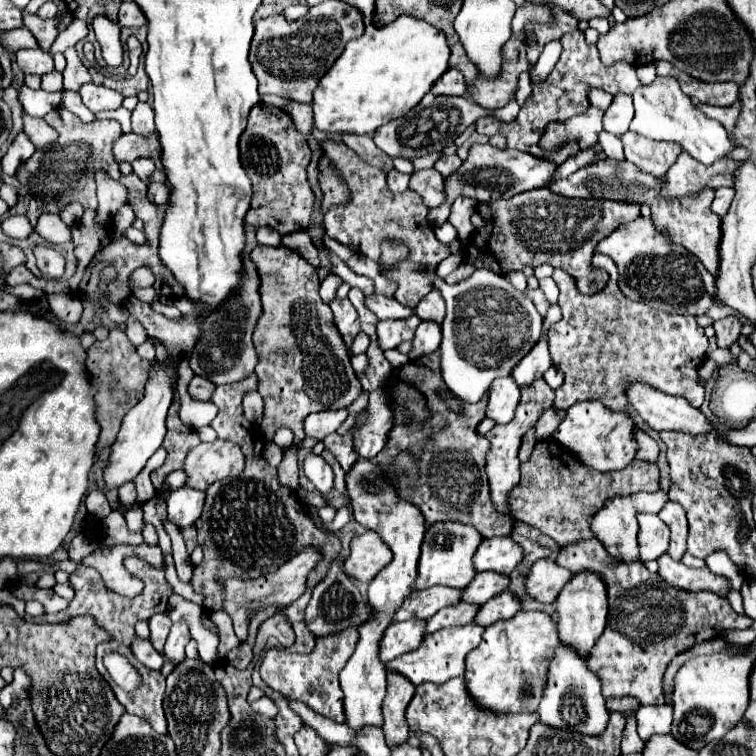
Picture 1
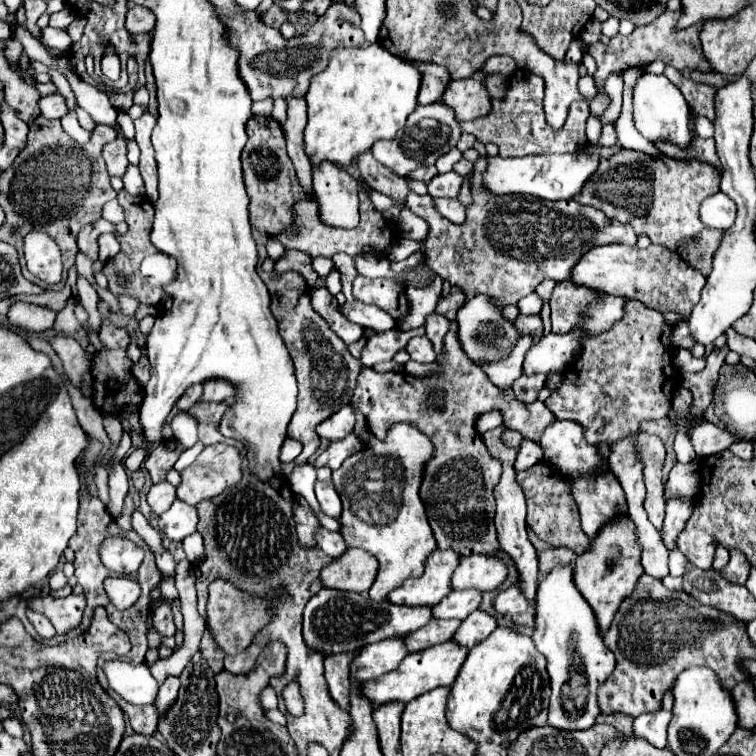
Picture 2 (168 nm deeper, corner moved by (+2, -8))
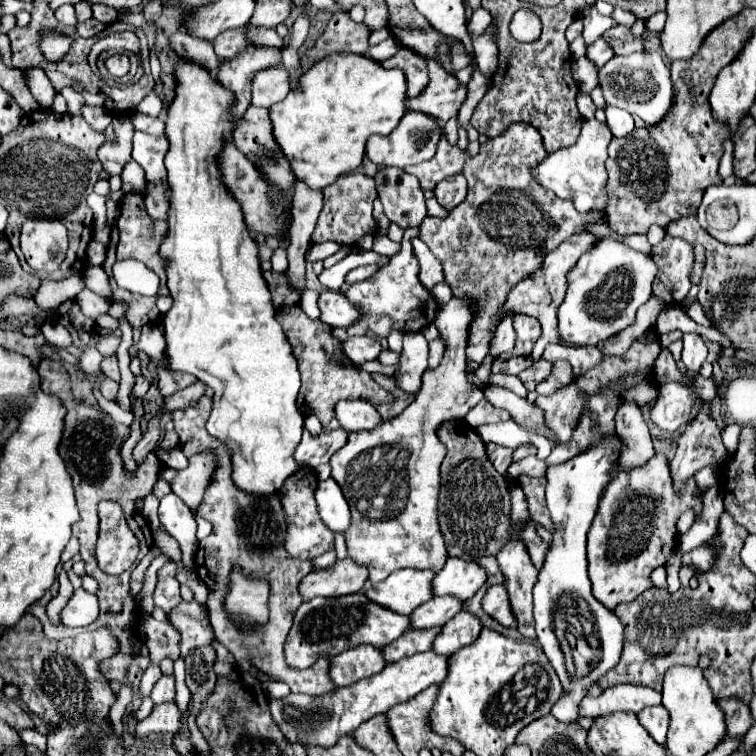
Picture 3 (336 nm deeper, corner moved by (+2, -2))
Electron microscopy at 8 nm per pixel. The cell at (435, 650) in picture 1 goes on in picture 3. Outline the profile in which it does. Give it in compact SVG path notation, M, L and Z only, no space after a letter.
M435 651L415 653L411 657L399 659L395 663L389 663L373 677L361 679L355 685L349 687L337 687L331 693L319 695L319 697L307 697L301 693L291 693L283 699L273 699L269 703L271 717L281 729L281 733L287 737L289 743L301 743L307 745L323 745L325 749L335 745L339 737L351 735L361 723L367 719L387 713L393 705L405 703L429 685L439 685L447 677L447 657L437 655Z

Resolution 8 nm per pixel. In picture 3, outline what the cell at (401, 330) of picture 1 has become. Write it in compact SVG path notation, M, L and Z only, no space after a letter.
M371 335L351 337L343 341L343 353L347 355L349 361L353 361L355 365L361 365L365 361L377 359L377 355L381 353L381 343Z

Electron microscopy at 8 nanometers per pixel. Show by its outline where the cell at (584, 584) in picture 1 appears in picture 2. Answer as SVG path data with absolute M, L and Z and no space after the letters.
M623 517L609 525L605 525L599 535L591 541L591 549L575 559L575 587L587 599L589 607L595 611L599 621L599 631L605 633L611 625L611 619L619 607L619 603L631 595L637 579L643 575L643 567L639 563L639 545L635 537L635 525L631 519Z

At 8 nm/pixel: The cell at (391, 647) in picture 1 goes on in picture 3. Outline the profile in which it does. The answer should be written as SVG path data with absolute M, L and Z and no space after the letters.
M359 645L329 661L329 677L337 687L345 687L379 673L383 667L385 661L381 649L375 649L373 645Z

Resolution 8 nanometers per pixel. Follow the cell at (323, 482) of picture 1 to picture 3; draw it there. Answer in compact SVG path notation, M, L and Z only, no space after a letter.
M331 477L325 481L319 481L315 499L317 499L317 507L323 523L333 533L345 535L345 531L351 525L351 511L349 511L347 499L343 497L341 487Z

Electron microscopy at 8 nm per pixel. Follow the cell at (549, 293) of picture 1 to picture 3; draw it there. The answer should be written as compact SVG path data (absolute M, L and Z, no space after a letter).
M441 337L429 343L429 369L435 369L439 365L439 361L443 358L443 353L445 353L445 345L443 345Z

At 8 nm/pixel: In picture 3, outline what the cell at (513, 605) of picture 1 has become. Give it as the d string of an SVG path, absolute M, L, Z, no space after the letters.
M459 611L447 625L441 627L439 635L433 641L433 651L439 655L451 655L457 649L471 645L481 633L481 621L465 611Z

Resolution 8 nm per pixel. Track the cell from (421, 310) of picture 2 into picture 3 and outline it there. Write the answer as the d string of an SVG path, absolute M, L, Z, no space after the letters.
M413 237L411 239L411 245L413 245L413 251L419 259L419 265L421 265L421 281L427 289L431 289L435 283L439 283L441 279L445 279L443 275L443 265L437 257L433 257L433 253L427 249L427 245L419 239L419 237Z

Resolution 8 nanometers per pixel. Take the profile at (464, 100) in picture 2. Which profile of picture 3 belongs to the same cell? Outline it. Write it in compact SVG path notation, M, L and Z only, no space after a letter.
M423 59L429 67L429 83L417 97L407 99L405 105L409 111L427 113L429 117L445 123L451 117L457 117L457 111L465 101L467 87L459 85L453 75L449 75L439 63L435 63L435 59Z

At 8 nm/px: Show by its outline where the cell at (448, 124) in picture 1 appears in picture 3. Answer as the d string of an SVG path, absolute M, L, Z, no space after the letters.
M407 111L403 115L403 121L397 125L397 129L391 135L369 137L367 157L375 165L391 165L391 167L399 167L399 169L403 169L407 165L419 165L435 155L439 137L441 137L441 125L433 117L427 117L427 115L417 113L417 111Z

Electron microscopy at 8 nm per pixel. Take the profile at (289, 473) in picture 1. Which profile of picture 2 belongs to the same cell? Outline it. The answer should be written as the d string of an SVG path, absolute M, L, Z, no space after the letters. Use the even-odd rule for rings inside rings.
M259 269L259 277L269 289L271 295L271 311L273 317L279 323L279 335L283 337L285 347L289 349L291 361L295 365L295 377L299 385L299 401L297 409L289 421L287 437L293 437L301 441L303 451L297 455L295 461L289 463L289 469L307 463L307 459L315 453L319 447L319 437L315 433L315 427L331 417L341 405L351 403L351 391L353 381L359 375L359 361L347 351L347 345L331 331L327 321L313 309L309 285L305 283L303 275L297 271L263 271ZM293 431L293 433L291 433Z

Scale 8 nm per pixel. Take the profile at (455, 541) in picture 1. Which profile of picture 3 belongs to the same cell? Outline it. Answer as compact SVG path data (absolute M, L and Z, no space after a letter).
M399 569L391 573L385 581L369 587L365 595L369 601L397 611L399 615L411 615L413 609L423 605L433 597L431 581L433 571L417 571L417 569Z

